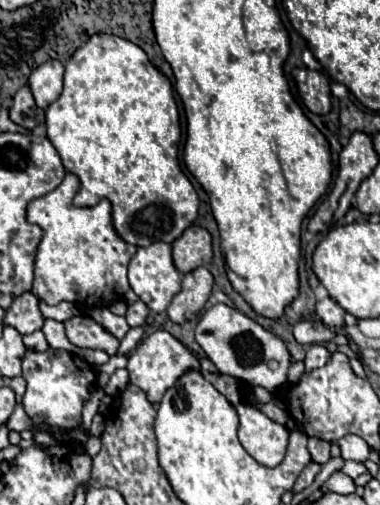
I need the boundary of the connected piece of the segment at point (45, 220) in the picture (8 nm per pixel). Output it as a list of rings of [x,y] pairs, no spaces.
[[[66,174],[62,184],[54,192],[40,196],[28,204],[28,222],[38,224],[44,230],[44,238],[36,254],[32,292],[36,298],[42,298],[46,304],[58,304],[62,300],[68,300],[74,304],[88,304],[88,300],[92,300],[92,304],[98,304],[98,300],[102,300],[100,296],[104,294],[106,290],[104,286],[108,286],[108,282],[114,284],[114,294],[118,294],[118,300],[130,290],[126,268],[130,258],[136,254],[136,246],[124,242],[116,234],[112,226],[112,204],[107,199],[102,199],[93,207],[74,206],[72,198],[78,192],[78,188],[80,188],[80,180],[74,174]]]

